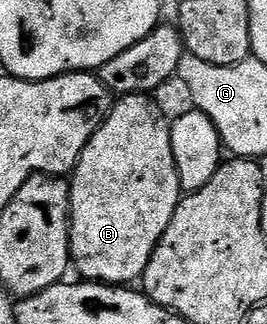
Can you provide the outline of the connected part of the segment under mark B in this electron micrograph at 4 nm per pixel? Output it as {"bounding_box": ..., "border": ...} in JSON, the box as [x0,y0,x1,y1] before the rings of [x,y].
{"bounding_box":[70,94,182,284],"border":[[[125,94],[117,97],[112,104],[112,111],[104,117],[104,121],[94,132],[92,139],[86,144],[82,156],[78,160],[75,170],[70,175],[70,193],[72,195],[72,208],[70,211],[70,258],[80,269],[79,277],[90,282],[102,282],[105,284],[132,284],[135,280],[143,279],[146,272],[146,264],[150,264],[150,256],[154,248],[158,248],[158,240],[166,232],[170,220],[179,204],[182,191],[178,180],[178,168],[174,164],[174,152],[170,144],[170,132],[172,127],[170,121],[162,114],[158,104],[152,96],[146,94]]]}

